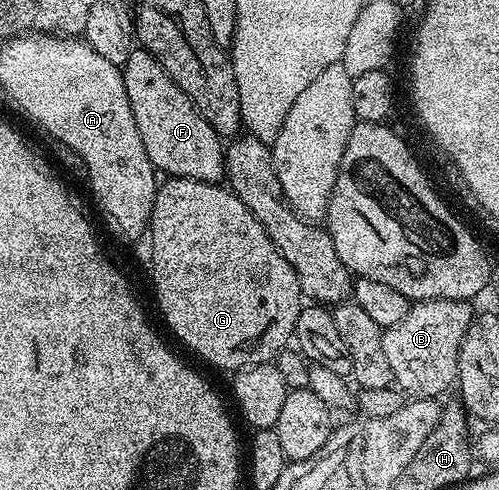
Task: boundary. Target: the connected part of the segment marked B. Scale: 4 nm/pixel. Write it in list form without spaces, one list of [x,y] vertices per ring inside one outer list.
[[[418,301],[410,304],[403,323],[384,330],[383,352],[402,390],[410,389],[417,399],[437,399],[454,388],[461,344],[475,316],[473,307],[467,301]]]

